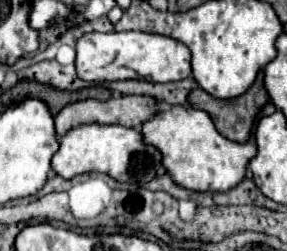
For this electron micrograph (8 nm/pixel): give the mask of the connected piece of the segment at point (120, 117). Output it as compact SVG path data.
M122 96L106 102L82 100L64 106L56 118L56 136L62 138L68 130L80 124L120 124L126 128L140 128L156 114L156 100L148 96Z

